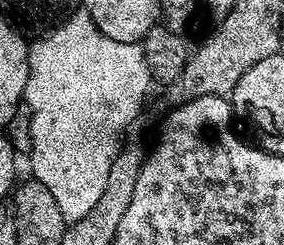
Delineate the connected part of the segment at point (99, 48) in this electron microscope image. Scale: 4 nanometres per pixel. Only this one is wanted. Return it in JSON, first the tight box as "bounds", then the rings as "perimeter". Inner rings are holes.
{"bounds":[23,20,153,223],"perimeter":[[[87,20],[84,21],[83,30],[69,31],[64,38],[56,40],[55,47],[51,47],[47,42],[32,41],[27,52],[27,63],[29,64],[29,76],[23,89],[23,102],[25,106],[31,109],[30,173],[41,184],[45,184],[45,188],[49,188],[49,193],[53,195],[53,200],[57,200],[57,208],[61,208],[61,216],[64,223],[80,222],[97,204],[99,197],[104,194],[105,183],[107,183],[109,177],[109,167],[113,165],[113,160],[119,155],[121,139],[124,137],[125,131],[130,127],[131,123],[140,117],[139,109],[142,108],[143,101],[147,98],[147,89],[153,86],[153,79],[147,67],[145,56],[143,55],[143,47],[134,42],[109,40],[109,36],[105,36],[92,22]]]}

